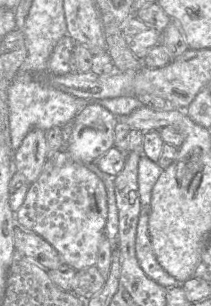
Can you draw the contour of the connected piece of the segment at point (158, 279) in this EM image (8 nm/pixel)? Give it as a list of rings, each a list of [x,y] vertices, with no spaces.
[[[141,206],[135,242],[138,263],[144,273],[159,285],[167,289],[182,286],[182,283],[167,273],[156,259],[148,231],[149,214],[150,206]]]

